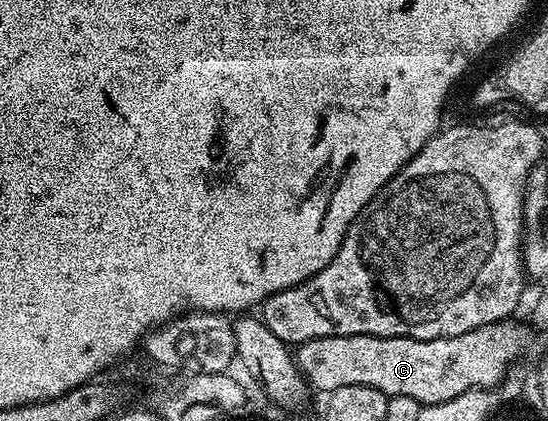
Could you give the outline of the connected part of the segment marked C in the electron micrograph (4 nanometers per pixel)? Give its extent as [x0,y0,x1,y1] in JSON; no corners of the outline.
[295,319,525,404]

